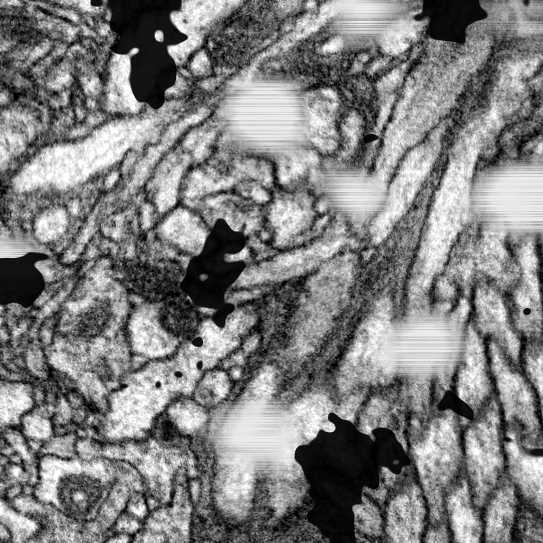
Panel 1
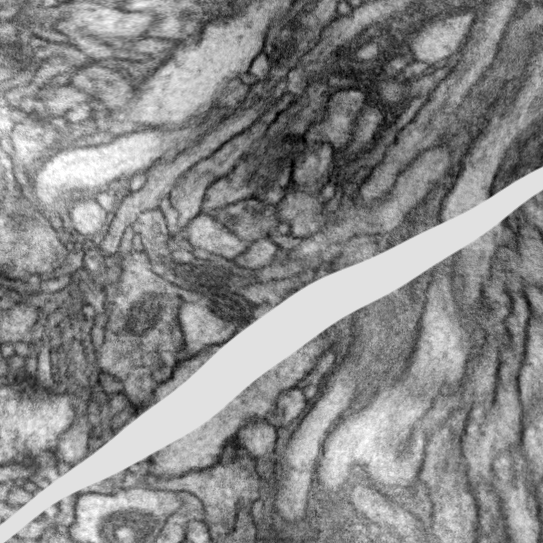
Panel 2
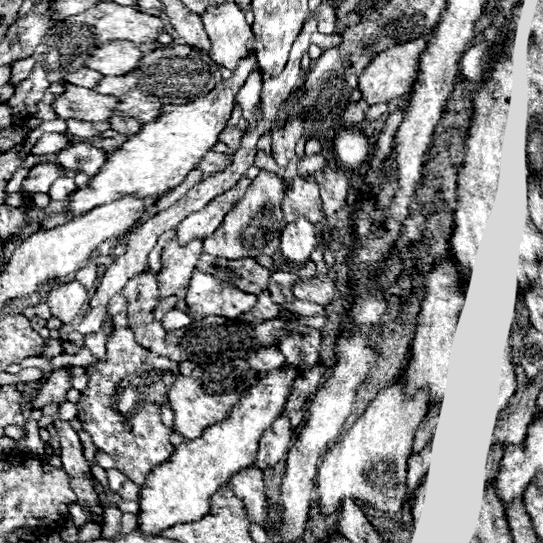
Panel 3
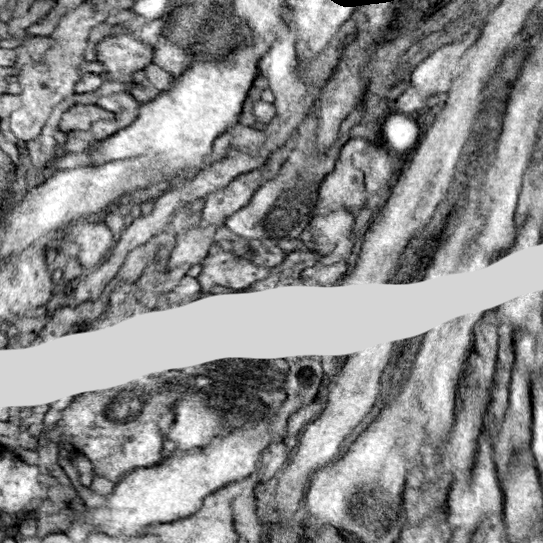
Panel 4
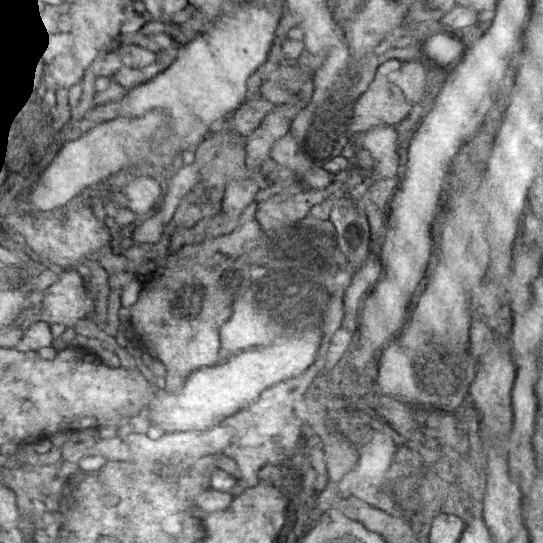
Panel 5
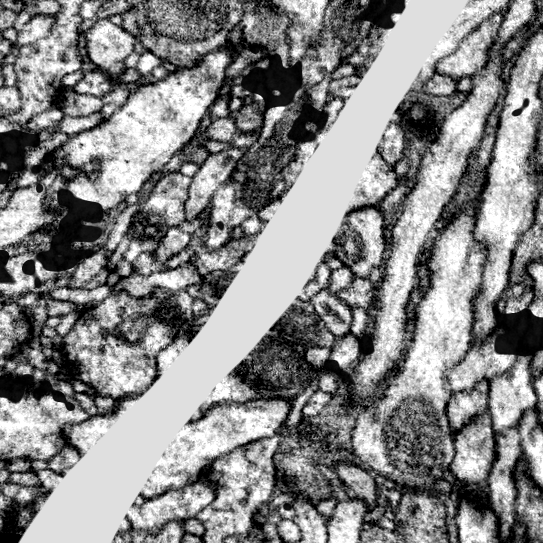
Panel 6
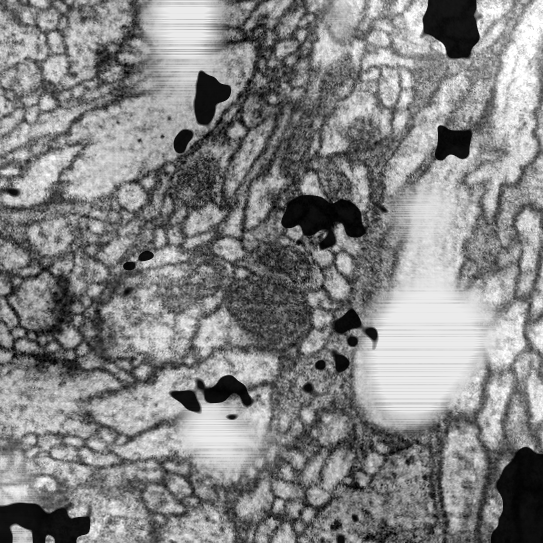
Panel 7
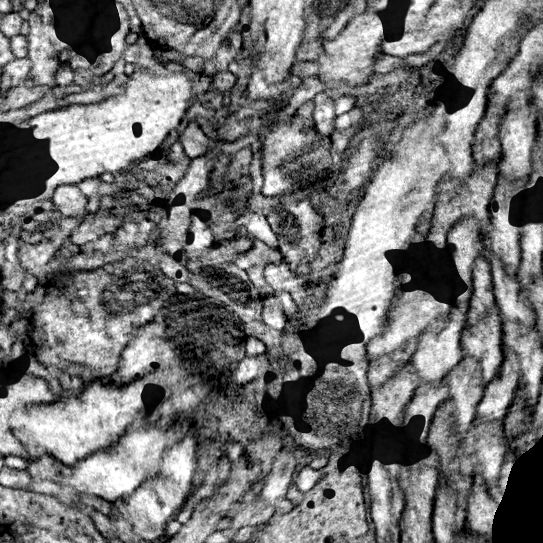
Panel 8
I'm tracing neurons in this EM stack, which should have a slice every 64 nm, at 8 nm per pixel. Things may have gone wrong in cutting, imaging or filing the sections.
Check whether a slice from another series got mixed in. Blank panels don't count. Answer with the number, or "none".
none

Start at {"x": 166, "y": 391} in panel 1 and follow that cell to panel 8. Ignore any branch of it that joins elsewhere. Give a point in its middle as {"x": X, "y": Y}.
{"x": 78, "y": 424}

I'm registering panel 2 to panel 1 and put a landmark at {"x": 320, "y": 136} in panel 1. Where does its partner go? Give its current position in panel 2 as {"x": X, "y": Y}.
{"x": 338, "y": 131}

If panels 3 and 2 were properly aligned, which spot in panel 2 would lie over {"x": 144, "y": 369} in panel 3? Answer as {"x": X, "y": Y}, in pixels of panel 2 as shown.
{"x": 157, "y": 293}

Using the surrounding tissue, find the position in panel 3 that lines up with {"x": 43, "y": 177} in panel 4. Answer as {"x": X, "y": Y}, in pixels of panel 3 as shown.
{"x": 7, "y": 251}

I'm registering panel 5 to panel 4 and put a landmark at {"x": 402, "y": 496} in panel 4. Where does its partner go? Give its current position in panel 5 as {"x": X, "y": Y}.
{"x": 468, "y": 352}

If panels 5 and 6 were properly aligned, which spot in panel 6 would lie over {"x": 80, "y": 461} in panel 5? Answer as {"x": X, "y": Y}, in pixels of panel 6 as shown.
{"x": 14, "y": 493}

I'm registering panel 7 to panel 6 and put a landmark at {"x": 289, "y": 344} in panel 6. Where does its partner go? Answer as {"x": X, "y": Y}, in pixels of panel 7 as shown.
{"x": 283, "y": 282}

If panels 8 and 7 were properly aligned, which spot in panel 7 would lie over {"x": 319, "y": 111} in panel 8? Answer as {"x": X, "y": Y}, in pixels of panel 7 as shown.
{"x": 384, "y": 80}

